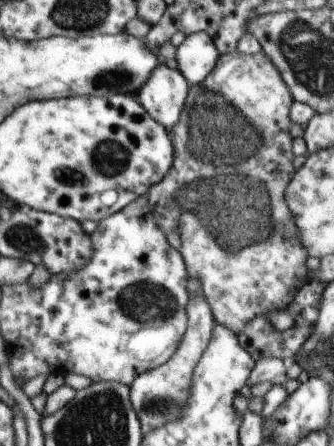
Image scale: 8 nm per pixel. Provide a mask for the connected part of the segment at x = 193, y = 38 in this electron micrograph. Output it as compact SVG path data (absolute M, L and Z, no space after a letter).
M207 32L188 35L177 47L177 69L194 87L208 78L220 60L216 41Z

